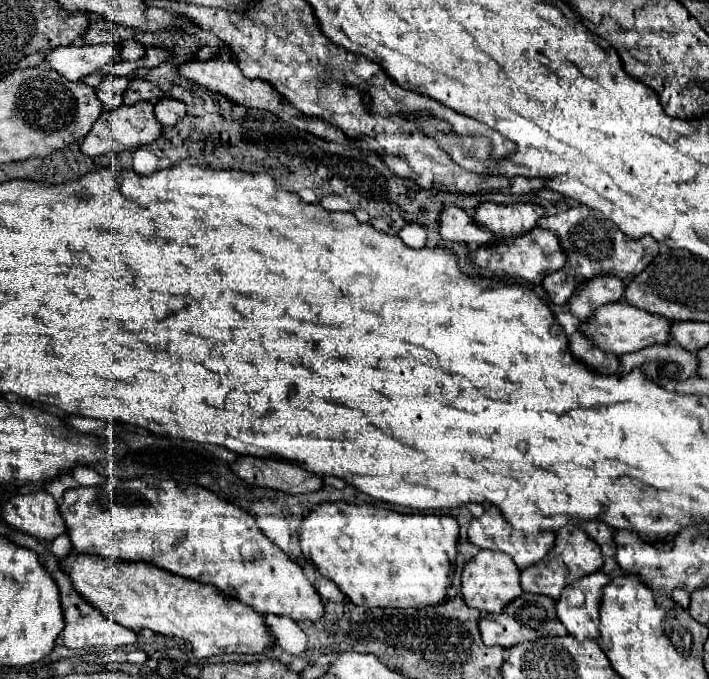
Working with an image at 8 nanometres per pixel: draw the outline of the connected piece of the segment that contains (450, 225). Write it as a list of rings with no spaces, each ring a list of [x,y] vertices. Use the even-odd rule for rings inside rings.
[[[445,206],[439,214],[439,234],[447,242],[463,242],[469,246],[483,246],[493,240],[493,234],[475,224],[473,218],[467,216],[465,210],[457,206]]]

